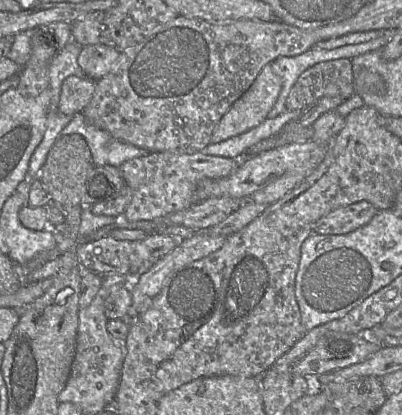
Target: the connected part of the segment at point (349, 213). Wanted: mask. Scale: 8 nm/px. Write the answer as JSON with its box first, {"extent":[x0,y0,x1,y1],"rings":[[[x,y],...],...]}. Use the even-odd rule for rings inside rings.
{"extent":[313,201,379,235],"rings":[[[368,201],[342,206],[321,217],[313,226],[313,233],[342,235],[352,232],[371,221],[379,210]]]}

